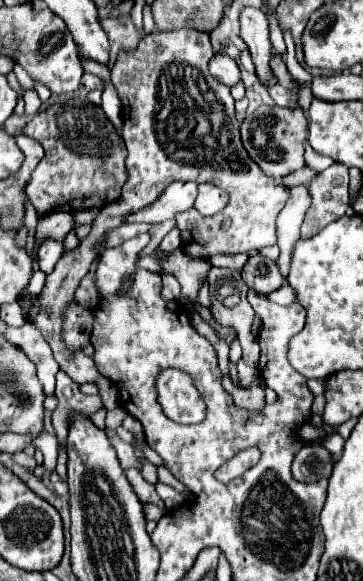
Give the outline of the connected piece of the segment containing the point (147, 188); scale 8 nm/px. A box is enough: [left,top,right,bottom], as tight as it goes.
[31,28,289,410]

